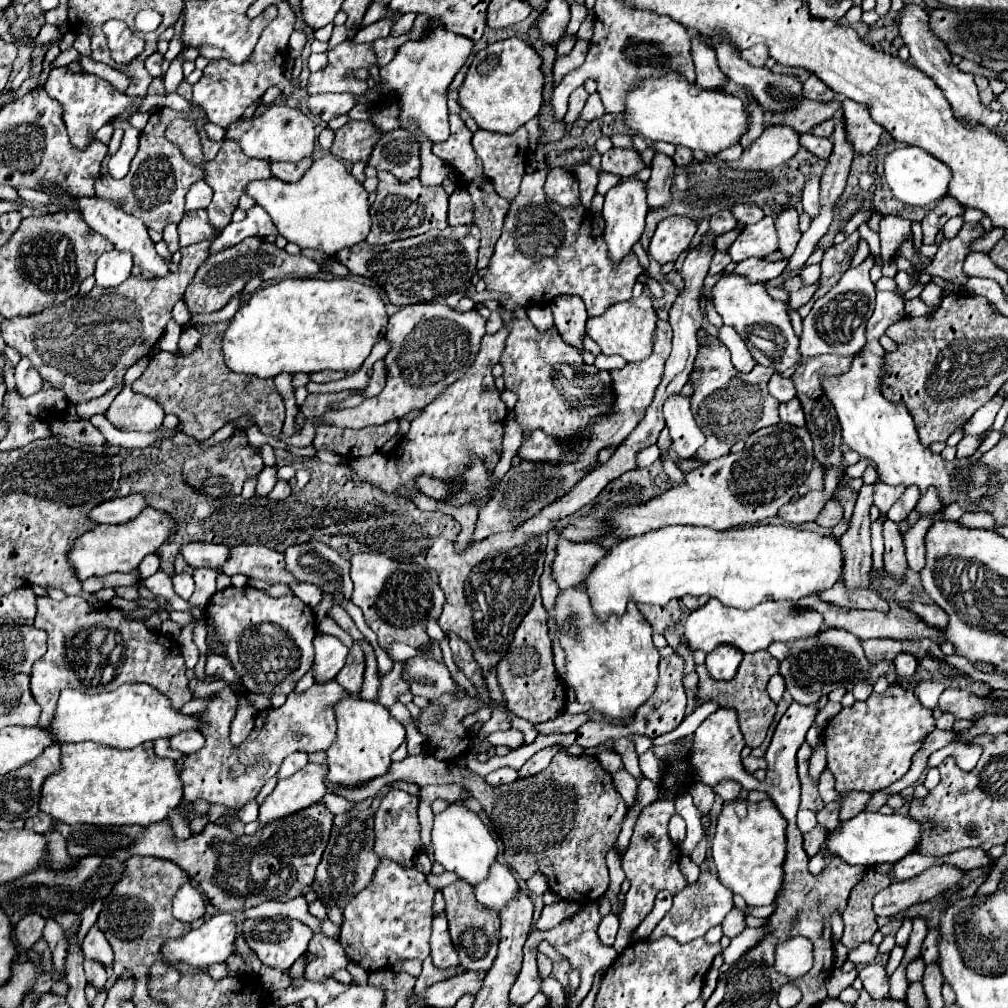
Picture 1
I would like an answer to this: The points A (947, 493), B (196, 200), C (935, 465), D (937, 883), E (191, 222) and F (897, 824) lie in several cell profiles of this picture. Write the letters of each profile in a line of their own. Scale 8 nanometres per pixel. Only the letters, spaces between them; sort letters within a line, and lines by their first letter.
A C
B
D
E
F

